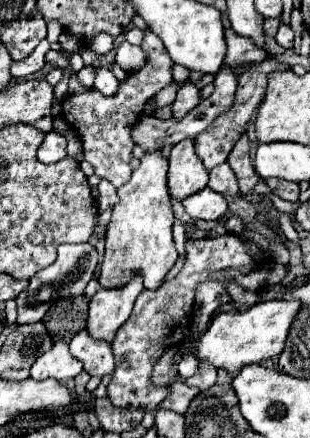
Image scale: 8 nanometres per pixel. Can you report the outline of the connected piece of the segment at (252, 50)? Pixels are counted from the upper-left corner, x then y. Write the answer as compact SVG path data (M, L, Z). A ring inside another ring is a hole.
M225 29L225 41L227 41L227 55L223 59L223 63L237 75L241 67L247 65L257 65L261 63L267 53L257 47L249 37L237 35L233 29Z

